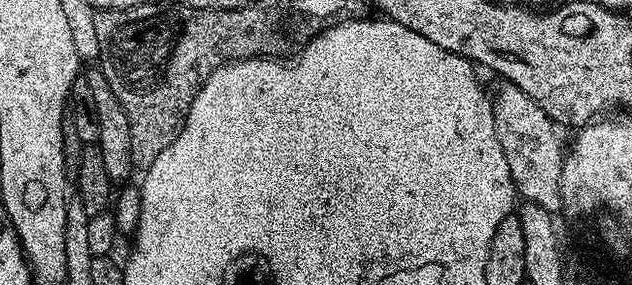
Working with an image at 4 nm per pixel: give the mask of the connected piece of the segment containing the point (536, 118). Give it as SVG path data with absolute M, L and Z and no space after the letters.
M505 81L502 87L492 92L495 133L507 157L507 169L511 169L513 185L524 202L534 203L536 207L547 209L551 213L562 210L561 178L566 152L561 151L561 139L557 136L558 128L552 119L523 93L514 83Z

